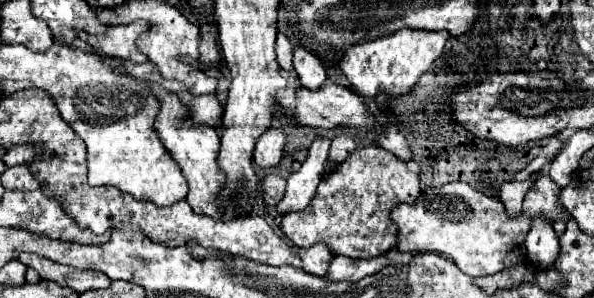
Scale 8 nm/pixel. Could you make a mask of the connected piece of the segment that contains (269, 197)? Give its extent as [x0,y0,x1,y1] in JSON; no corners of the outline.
[261,175,286,205]

